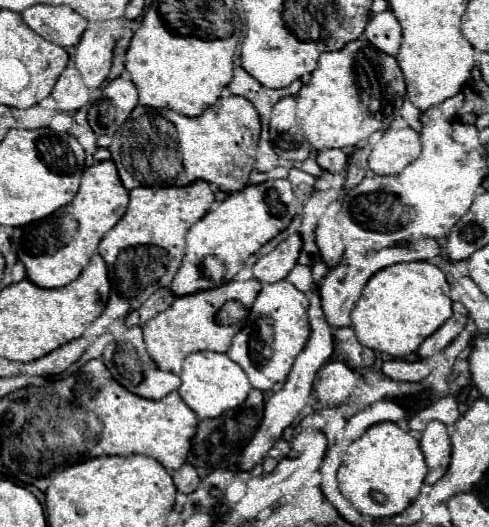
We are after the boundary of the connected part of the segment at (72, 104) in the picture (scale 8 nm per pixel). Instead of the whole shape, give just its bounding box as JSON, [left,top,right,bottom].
[52,65,90,111]

